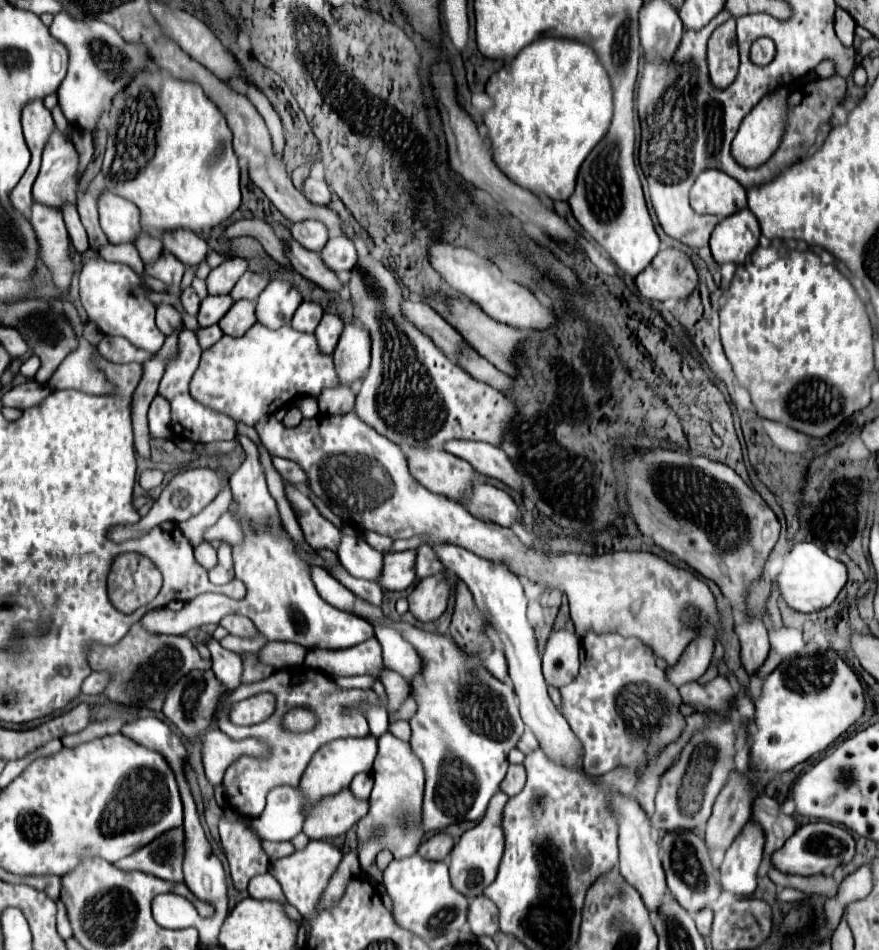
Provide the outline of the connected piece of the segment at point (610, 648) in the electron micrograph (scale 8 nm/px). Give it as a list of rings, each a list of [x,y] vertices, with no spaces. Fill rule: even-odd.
[[[586,634],[582,638],[580,674],[572,684],[560,688],[560,694],[562,716],[582,742],[584,772],[590,776],[602,776],[616,766],[638,768],[642,774],[648,762],[684,728],[684,718],[678,714],[682,704],[678,688],[666,680],[654,652],[638,638]]]

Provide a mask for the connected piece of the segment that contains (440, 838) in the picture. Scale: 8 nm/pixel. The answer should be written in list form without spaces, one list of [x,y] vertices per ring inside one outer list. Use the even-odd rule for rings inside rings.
[[[438,832],[434,836],[430,836],[420,848],[418,848],[418,854],[424,858],[424,860],[430,860],[430,862],[442,862],[448,858],[450,850],[454,846],[454,840],[444,834],[444,832]]]

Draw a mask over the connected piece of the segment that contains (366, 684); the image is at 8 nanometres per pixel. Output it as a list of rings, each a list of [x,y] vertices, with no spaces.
[[[366,674],[350,676],[350,678],[334,678],[334,680],[336,680],[336,684],[340,688],[370,688],[370,690],[372,690],[372,686],[376,682],[374,676],[366,676]]]

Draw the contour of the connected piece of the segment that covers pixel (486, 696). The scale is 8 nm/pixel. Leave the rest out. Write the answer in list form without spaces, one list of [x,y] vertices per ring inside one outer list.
[[[310,566],[310,578],[328,604],[352,612],[371,624],[398,630],[422,658],[422,670],[410,680],[408,696],[416,700],[416,712],[410,718],[410,744],[426,772],[424,830],[436,832],[456,822],[482,818],[490,798],[498,792],[500,782],[506,776],[508,754],[516,748],[516,742],[524,732],[524,722],[518,714],[518,698],[514,696],[512,686],[494,678],[484,668],[482,656],[462,652],[450,636],[426,632],[408,622],[390,620],[382,608],[352,594],[324,568]]]

